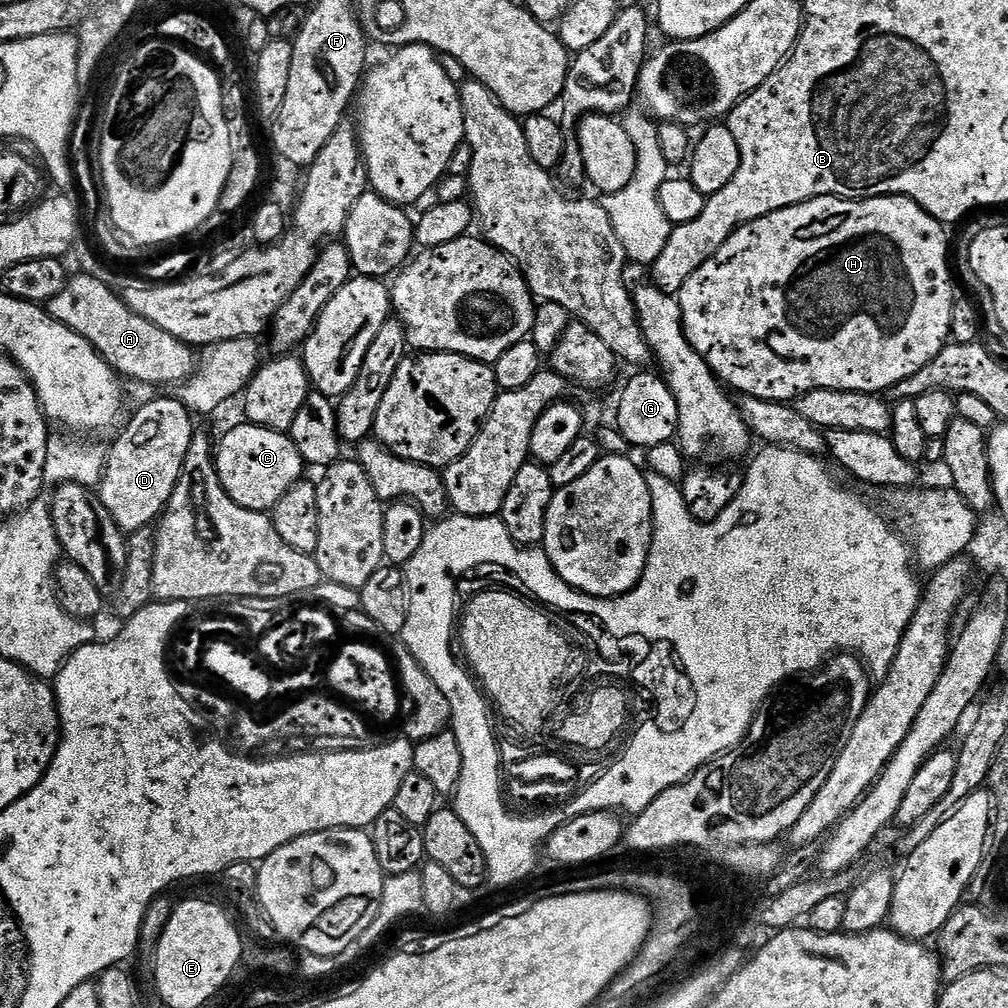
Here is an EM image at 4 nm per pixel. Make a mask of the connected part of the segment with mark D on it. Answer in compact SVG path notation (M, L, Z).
M164 396L161 400L153 398L141 403L139 407L140 409L133 414L132 421L130 416L123 425L124 433L113 442L112 449L107 449L104 476L98 485L99 498L106 510L110 510L110 518L114 518L114 522L126 534L142 530L148 525L155 525L159 521L174 494L176 483L180 481L182 466L186 462L186 454L190 450L190 442L194 435L194 416L188 411L187 403L183 399L171 400L170 397Z

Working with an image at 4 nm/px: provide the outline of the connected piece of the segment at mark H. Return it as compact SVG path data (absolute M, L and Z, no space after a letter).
M816 196L801 204L771 212L754 222L740 225L701 268L686 278L678 293L684 333L690 346L694 346L696 353L710 366L716 379L733 393L740 392L741 397L795 402L814 390L887 393L898 382L918 374L918 370L922 370L922 366L926 366L926 362L930 362L949 343L952 308L957 302L958 293L952 289L954 272L950 267L948 236L944 232L947 232L945 225L922 210L922 206L918 206L908 196L875 196L869 200Z

